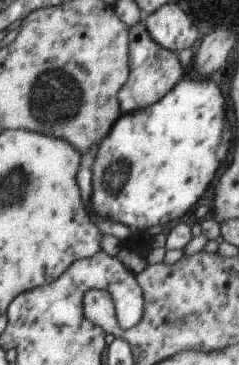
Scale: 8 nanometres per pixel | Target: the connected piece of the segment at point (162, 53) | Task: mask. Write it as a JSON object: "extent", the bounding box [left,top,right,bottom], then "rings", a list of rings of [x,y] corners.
{"extent":[117,22,187,114],"rings":[[[144,22],[129,27],[129,75],[117,94],[122,114],[128,114],[147,106],[153,105],[177,82],[187,75],[179,61],[178,55],[171,50],[161,47],[148,32]]]}

